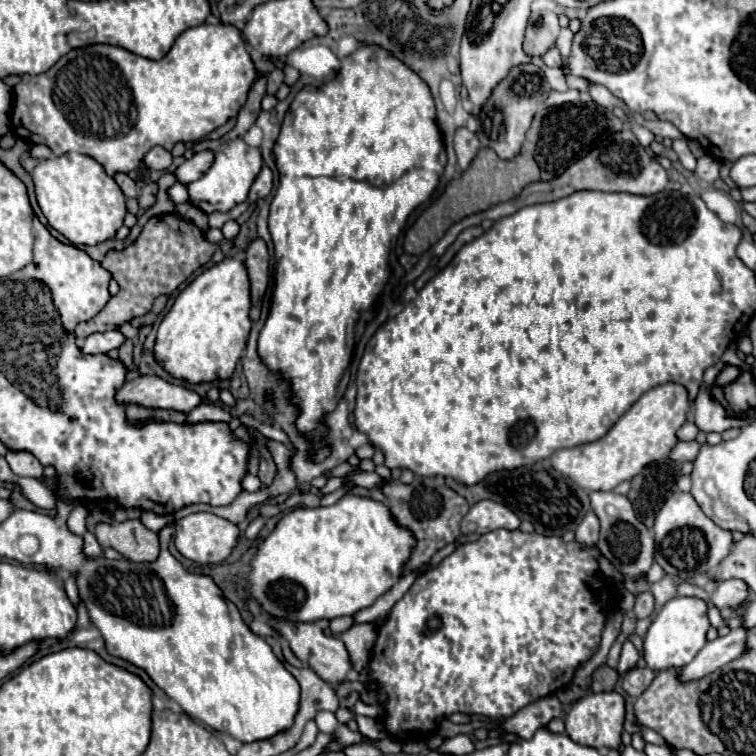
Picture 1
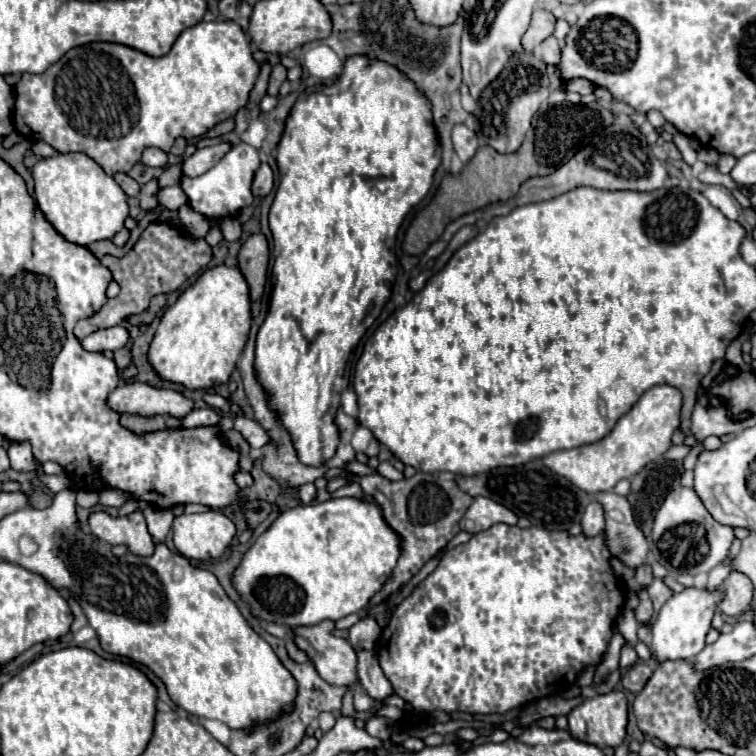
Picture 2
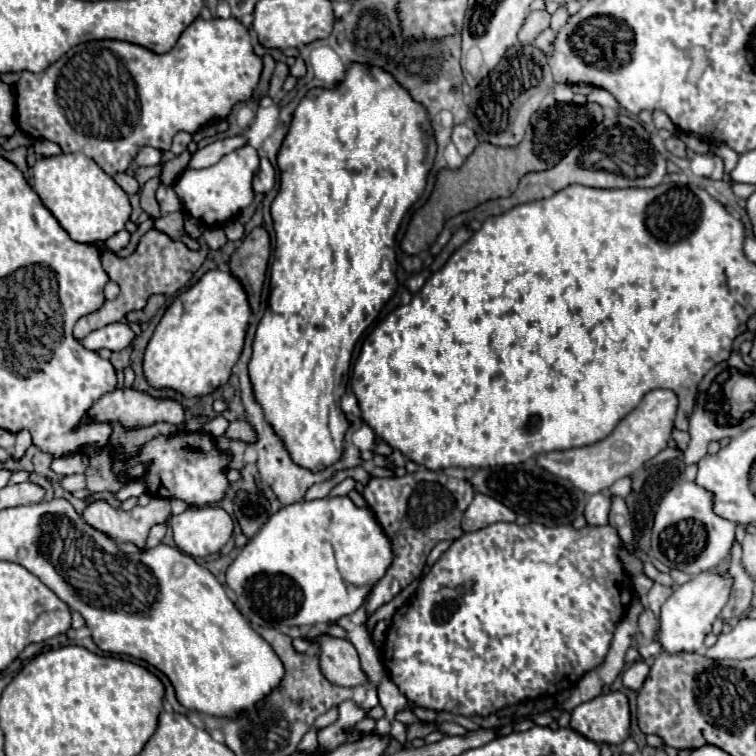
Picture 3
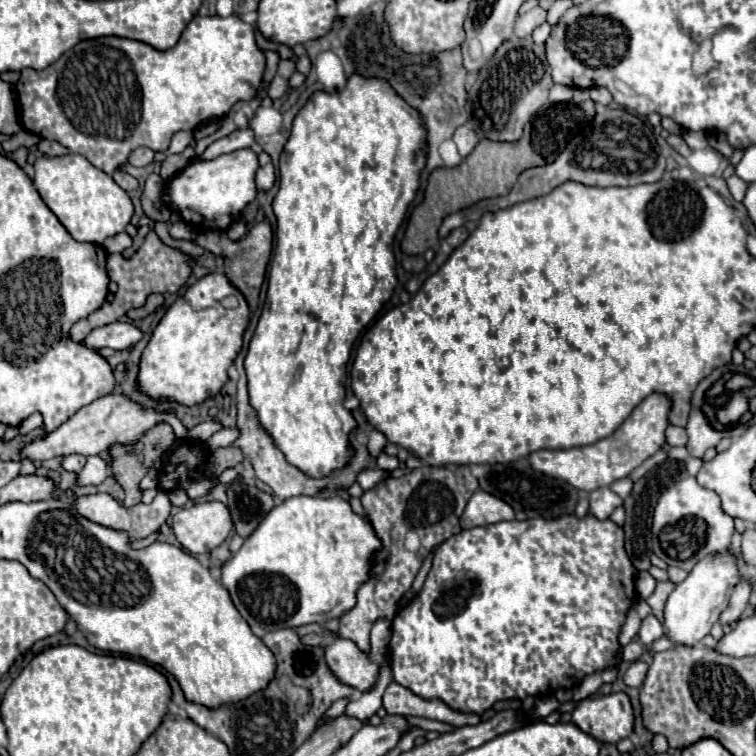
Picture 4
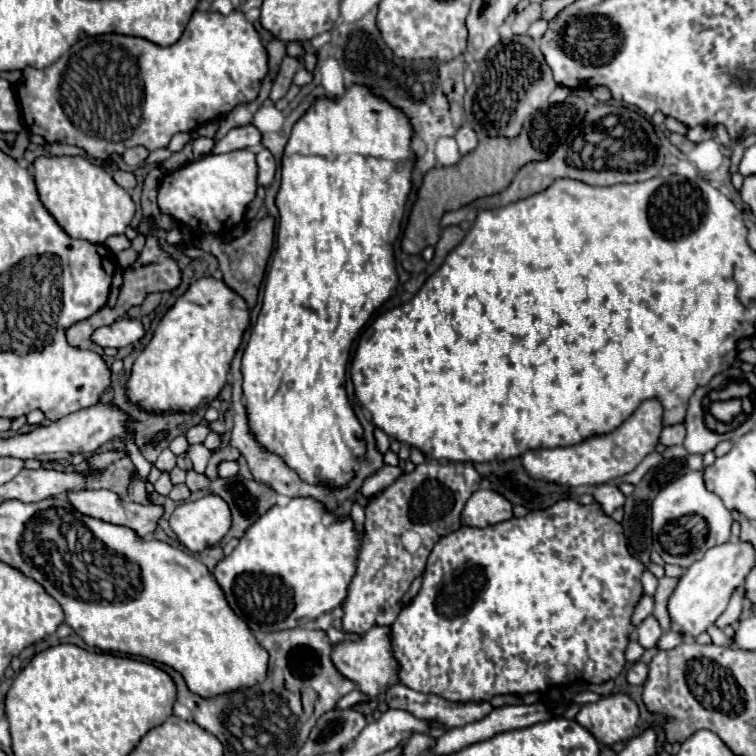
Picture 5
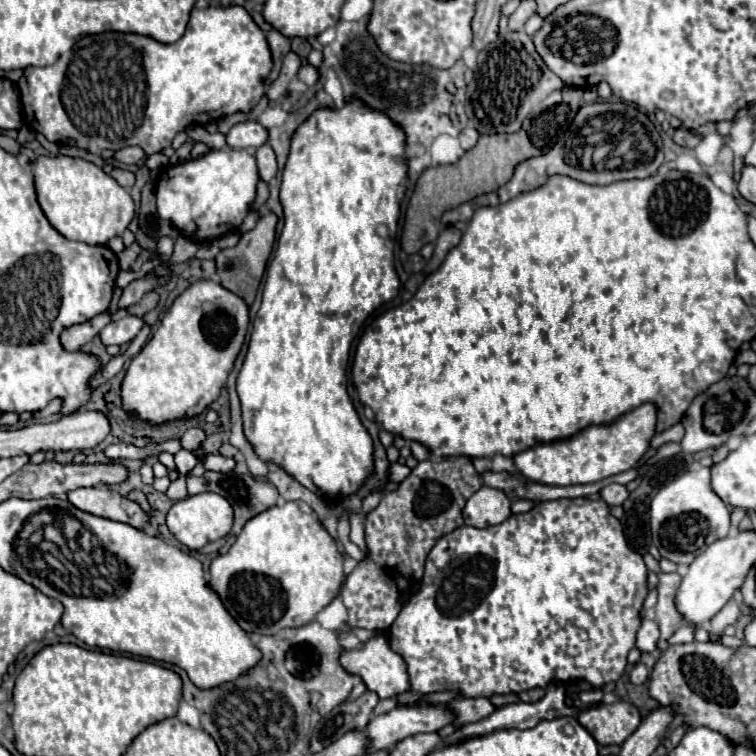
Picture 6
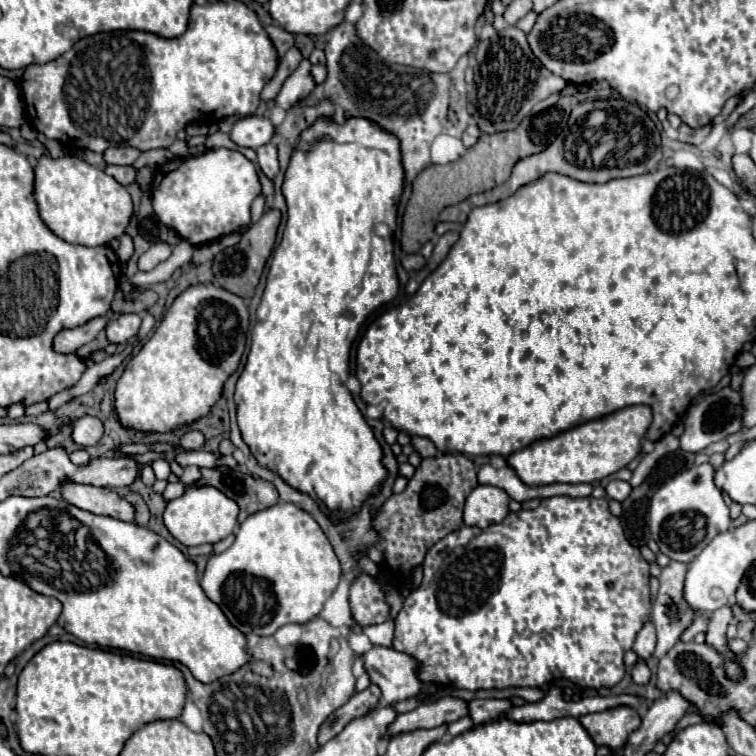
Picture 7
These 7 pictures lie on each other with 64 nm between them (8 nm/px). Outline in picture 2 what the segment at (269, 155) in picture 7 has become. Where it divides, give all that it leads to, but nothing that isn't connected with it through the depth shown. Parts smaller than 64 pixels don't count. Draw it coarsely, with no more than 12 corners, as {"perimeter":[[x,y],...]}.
{"perimeter":[[264,160],[254,176],[252,194],[266,196],[274,186],[274,174]]}

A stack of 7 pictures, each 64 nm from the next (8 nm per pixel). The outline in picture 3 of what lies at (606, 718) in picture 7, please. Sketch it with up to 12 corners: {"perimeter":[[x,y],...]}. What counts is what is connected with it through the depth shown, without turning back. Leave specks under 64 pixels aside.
{"perimeter":[[600,694],[572,710],[570,726],[598,744],[630,732],[628,698]]}

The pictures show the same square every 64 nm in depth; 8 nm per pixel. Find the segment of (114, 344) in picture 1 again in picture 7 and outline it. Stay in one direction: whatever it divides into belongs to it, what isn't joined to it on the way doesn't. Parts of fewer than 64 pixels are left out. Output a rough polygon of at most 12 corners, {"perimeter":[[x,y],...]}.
{"perimeter":[[120,314],[108,322],[106,336],[114,344],[138,334],[140,314]]}

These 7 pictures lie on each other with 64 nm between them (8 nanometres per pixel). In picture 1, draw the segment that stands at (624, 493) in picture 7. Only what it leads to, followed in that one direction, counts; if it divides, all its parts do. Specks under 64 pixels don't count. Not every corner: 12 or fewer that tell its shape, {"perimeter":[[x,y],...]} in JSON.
{"perimeter":[[590,510],[576,528],[576,542],[590,548],[600,534],[600,520]]}

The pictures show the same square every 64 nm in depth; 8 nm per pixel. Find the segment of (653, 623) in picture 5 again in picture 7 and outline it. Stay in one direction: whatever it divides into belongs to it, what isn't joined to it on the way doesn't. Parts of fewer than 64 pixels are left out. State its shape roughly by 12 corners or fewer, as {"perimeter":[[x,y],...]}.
{"perimeter":[[646,622],[636,636],[632,650],[638,658],[652,656],[656,630]]}

